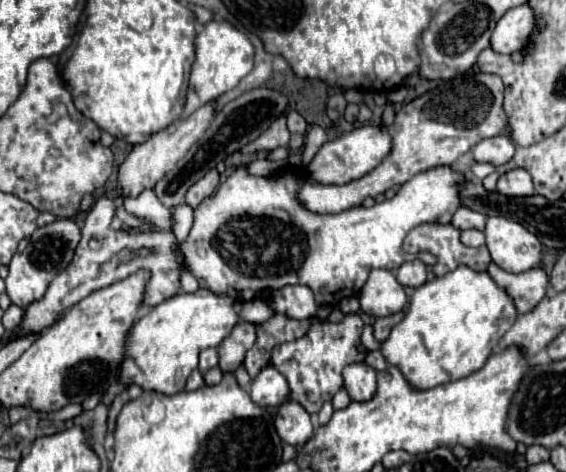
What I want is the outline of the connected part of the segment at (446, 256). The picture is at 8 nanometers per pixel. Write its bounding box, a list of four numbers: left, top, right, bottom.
[404,224,490,276]

